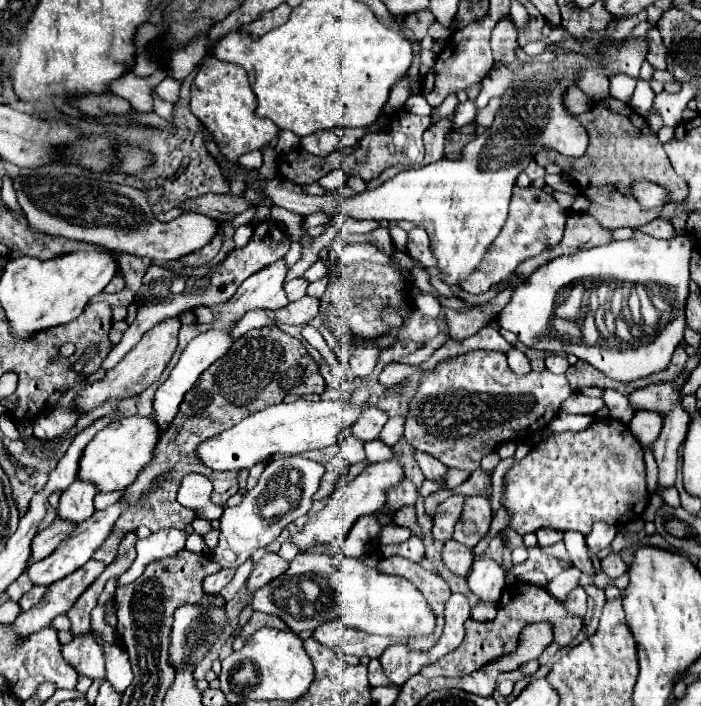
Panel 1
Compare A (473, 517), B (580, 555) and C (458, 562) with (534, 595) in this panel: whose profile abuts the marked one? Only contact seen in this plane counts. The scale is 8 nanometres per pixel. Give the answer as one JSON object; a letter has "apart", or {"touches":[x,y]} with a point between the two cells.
{"A":"apart","B":"apart","C":"apart"}

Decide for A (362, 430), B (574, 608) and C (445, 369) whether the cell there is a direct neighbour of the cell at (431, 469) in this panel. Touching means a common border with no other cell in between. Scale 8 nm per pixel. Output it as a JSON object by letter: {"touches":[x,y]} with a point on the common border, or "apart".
{"A":"apart","B":"apart","C":{"touches":[433,457]}}

